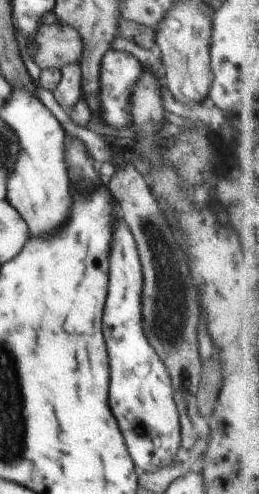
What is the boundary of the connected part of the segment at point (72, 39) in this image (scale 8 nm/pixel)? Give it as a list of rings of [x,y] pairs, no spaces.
[[[43,23],[38,35],[30,42],[33,62],[41,69],[61,69],[71,63],[79,63],[83,52],[80,34],[69,25]]]

